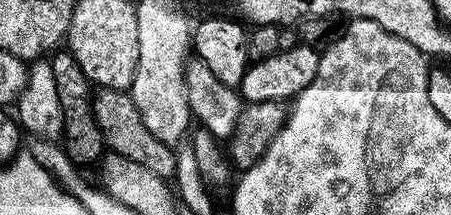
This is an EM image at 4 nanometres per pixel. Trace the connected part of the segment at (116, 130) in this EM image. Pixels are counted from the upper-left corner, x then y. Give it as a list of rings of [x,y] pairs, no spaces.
[[[99,88],[92,96],[92,112],[94,121],[104,138],[105,148],[111,154],[126,157],[126,161],[135,161],[138,165],[150,169],[150,173],[154,173],[159,179],[175,180],[176,151],[171,146],[158,141],[150,130],[146,129],[142,115],[127,90]]]

